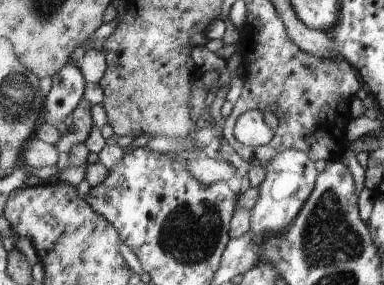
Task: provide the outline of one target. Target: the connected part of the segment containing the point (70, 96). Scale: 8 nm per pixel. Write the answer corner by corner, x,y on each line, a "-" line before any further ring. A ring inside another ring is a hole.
67,62
51,79
51,90
44,97
45,122
56,127
76,110
87,82
77,62

